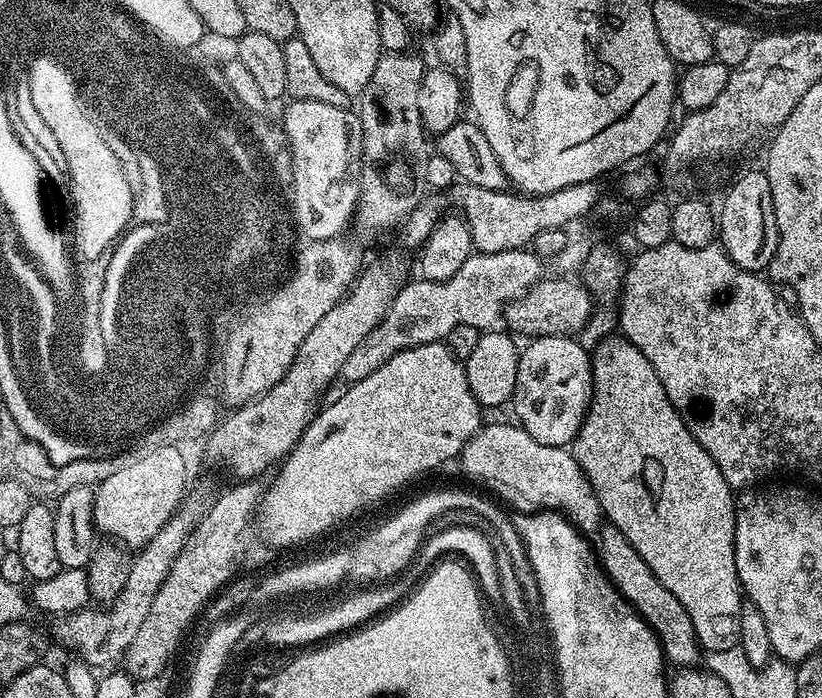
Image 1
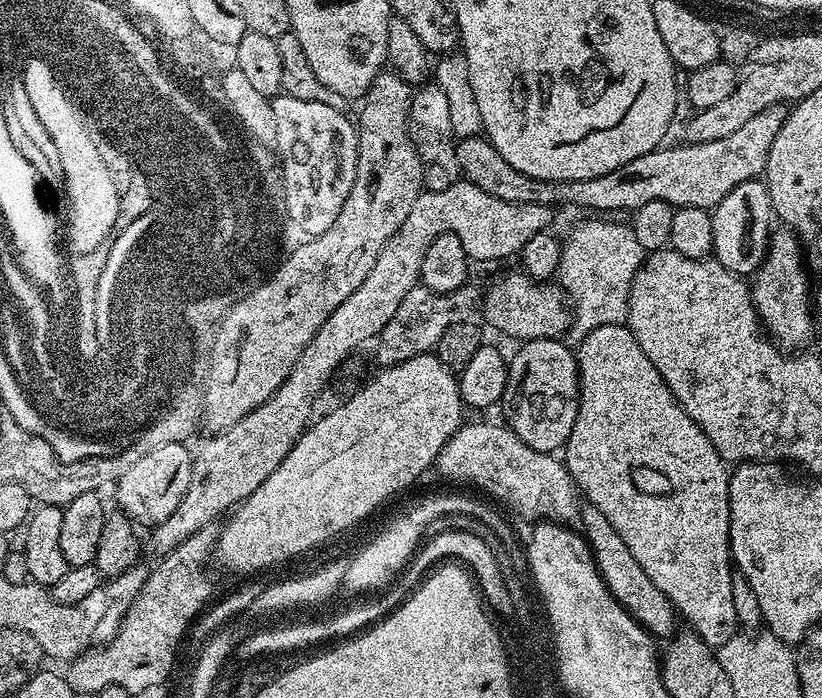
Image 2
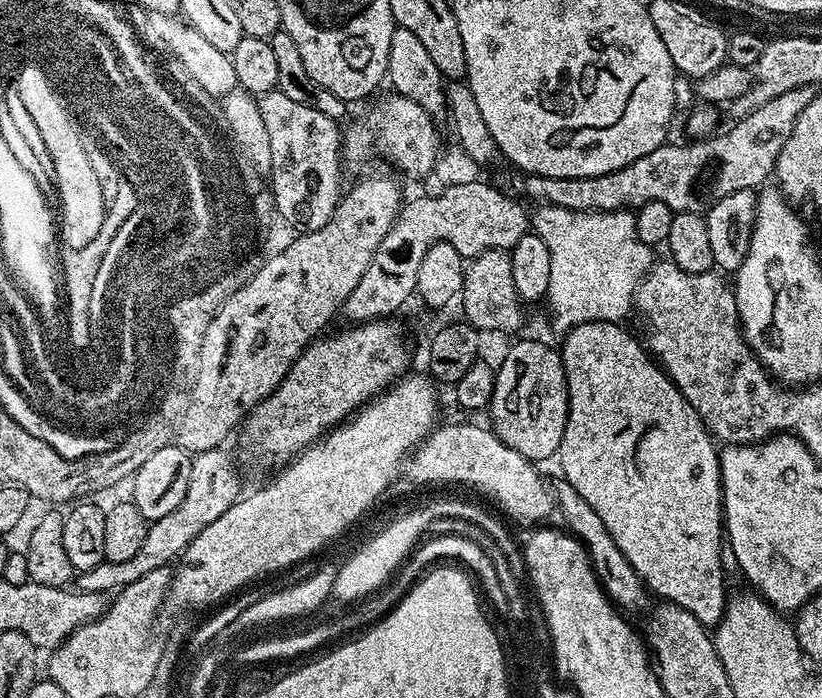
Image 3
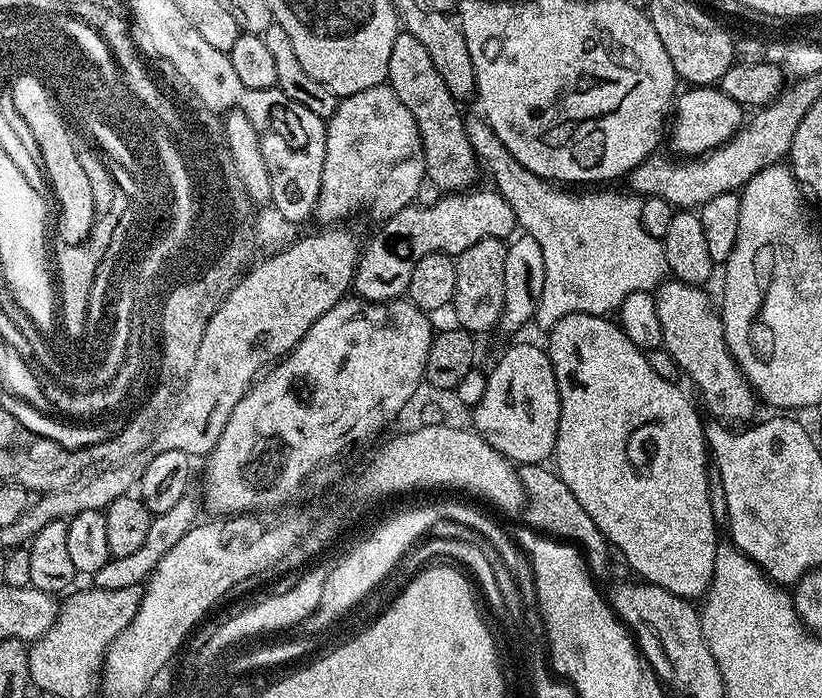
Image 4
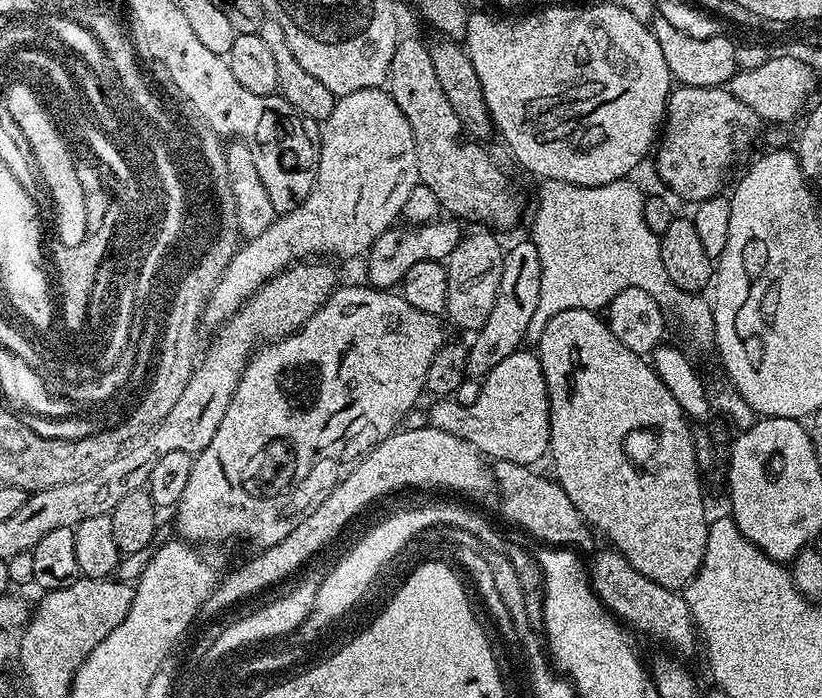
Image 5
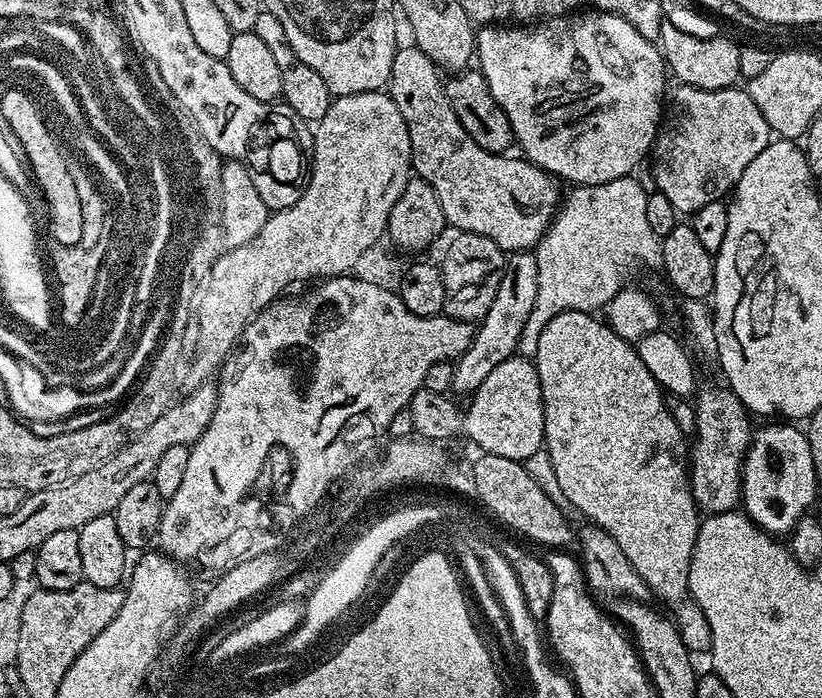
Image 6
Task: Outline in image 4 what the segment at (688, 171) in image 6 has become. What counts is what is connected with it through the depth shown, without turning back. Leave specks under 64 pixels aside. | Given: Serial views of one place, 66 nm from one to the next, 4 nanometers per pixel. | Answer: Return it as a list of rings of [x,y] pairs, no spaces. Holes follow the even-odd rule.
[[[718,86],[685,87],[674,100],[674,115],[670,120],[671,151],[677,157],[691,158],[705,156],[710,150],[720,148],[744,125],[744,112],[745,105],[734,102],[734,98],[730,98]]]

